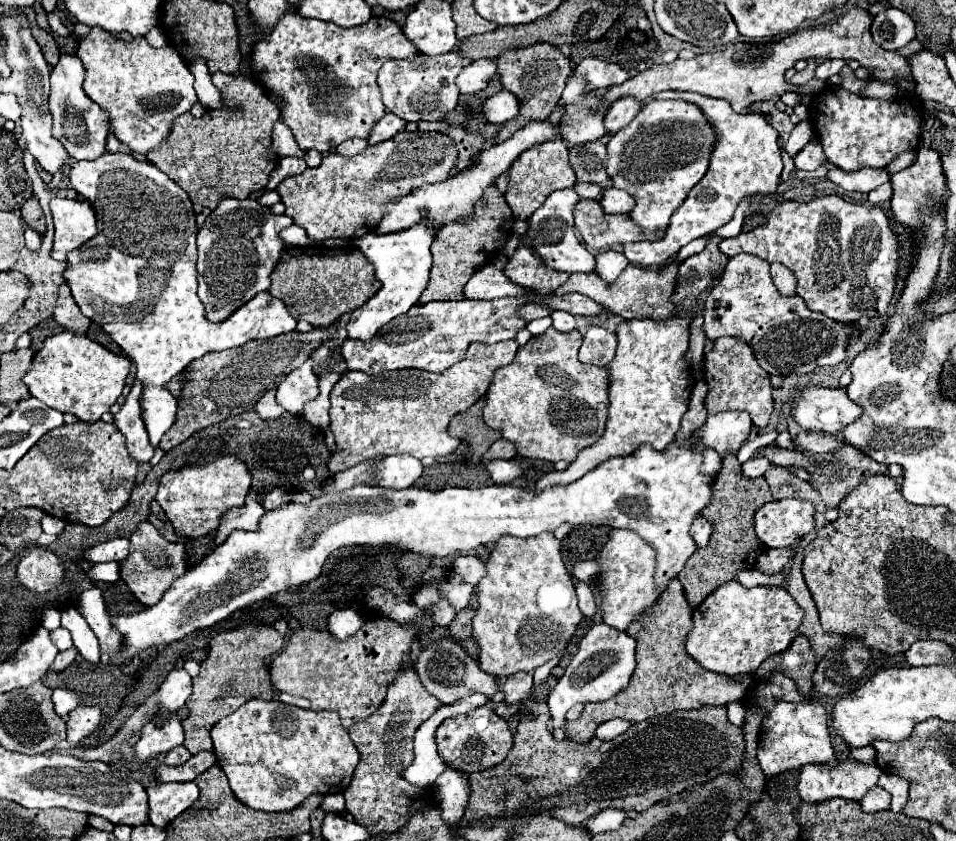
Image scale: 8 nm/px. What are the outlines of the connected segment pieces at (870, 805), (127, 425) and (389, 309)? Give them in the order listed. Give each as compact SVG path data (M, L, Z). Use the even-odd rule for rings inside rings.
M871 787L869 793L865 793L865 797L859 803L861 803L861 809L865 813L875 813L875 811L889 809L891 795L885 789L881 789L881 787Z
M135 381L129 395L125 397L125 403L121 405L119 413L115 415L115 425L127 439L127 451L137 463L149 463L155 449L149 443L145 423L141 419L141 407L139 407L139 395L141 395L141 383Z
M419 223L399 233L391 233L391 235L369 233L369 235L363 235L361 239L351 241L365 255L365 259L369 259L369 263L375 267L375 277L381 281L381 289L363 307L355 309L349 315L349 321L347 321L349 339L371 341L383 325L387 325L393 317L407 313L417 303L417 299L421 297L429 281L429 269L431 269L429 247L433 239L435 239L435 233L425 223Z

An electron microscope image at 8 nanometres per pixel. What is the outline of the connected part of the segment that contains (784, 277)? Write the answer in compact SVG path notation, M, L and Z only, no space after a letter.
M773 263L773 265L771 265L771 277L773 277L775 287L779 289L781 295L795 295L797 279L789 273L789 269L781 267L779 263Z

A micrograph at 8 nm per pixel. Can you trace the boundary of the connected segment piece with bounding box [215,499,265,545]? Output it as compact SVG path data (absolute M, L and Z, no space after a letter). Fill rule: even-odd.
M247 499L245 507L231 509L231 511L227 511L227 513L221 517L221 525L219 525L219 529L217 529L215 543L221 545L221 543L229 537L229 533L233 533L235 529L251 529L251 531L257 531L257 529L259 529L259 521L264 514L265 509L260 503ZM253 505L255 505L255 517L253 517L253 523L251 523Z

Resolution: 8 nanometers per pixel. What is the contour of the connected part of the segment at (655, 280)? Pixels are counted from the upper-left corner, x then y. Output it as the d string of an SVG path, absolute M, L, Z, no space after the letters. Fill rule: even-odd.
M671 263L665 271L649 271L643 267L627 265L625 271L617 277L613 285L607 285L601 281L597 273L571 273L569 279L557 289L561 293L583 293L591 299L595 299L599 305L603 305L607 311L621 315L623 319L641 319L641 317L651 317L651 319L667 319L673 315L673 303L669 301L673 289L675 289L675 273L677 265Z

